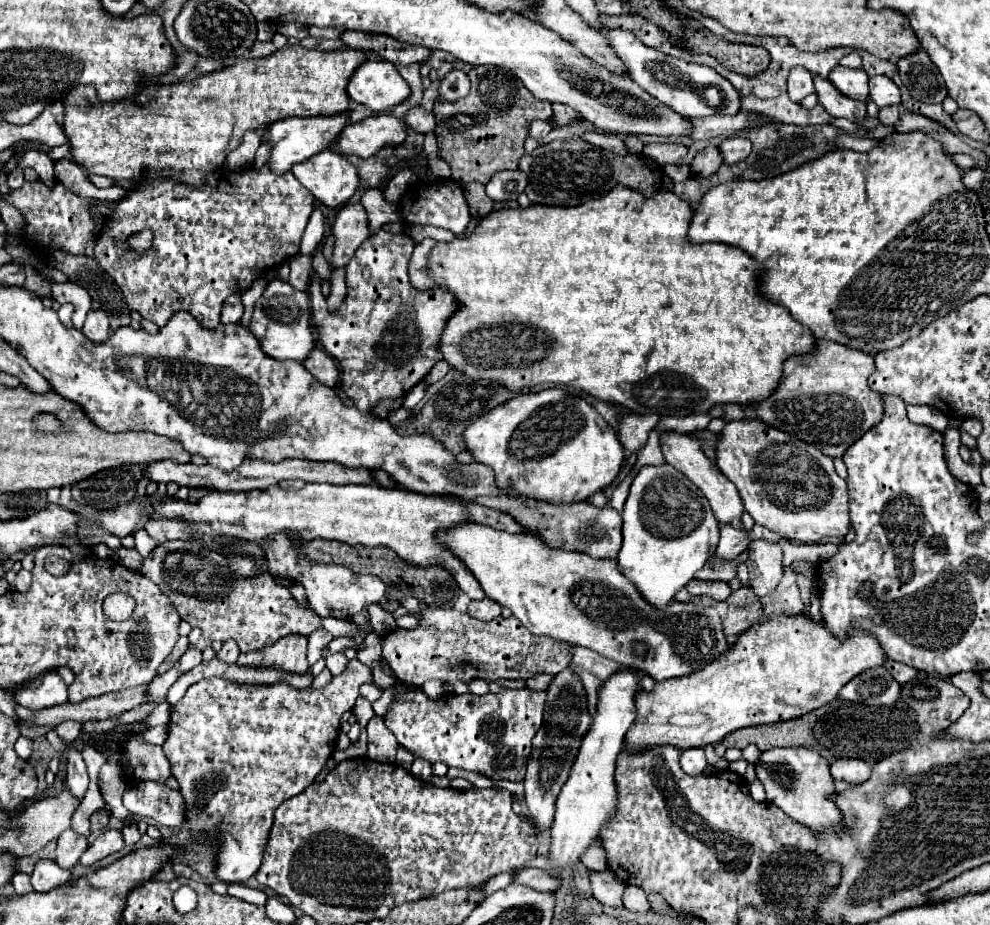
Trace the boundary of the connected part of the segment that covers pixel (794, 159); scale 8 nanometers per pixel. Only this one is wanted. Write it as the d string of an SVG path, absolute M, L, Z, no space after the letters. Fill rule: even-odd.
M770 122L764 128L758 128L754 132L748 132L744 136L750 138L752 142L752 152L746 160L734 164L734 166L722 166L714 176L706 178L704 182L688 178L686 182L674 184L676 196L684 198L690 206L696 206L698 200L716 184L724 184L730 180L764 180L764 178L774 178L780 174L786 174L798 166L804 166L806 162L818 160L828 152L838 150L840 146L836 144L836 138L842 134L840 128L832 124L822 124L822 126L798 126L798 124L784 124L784 122Z

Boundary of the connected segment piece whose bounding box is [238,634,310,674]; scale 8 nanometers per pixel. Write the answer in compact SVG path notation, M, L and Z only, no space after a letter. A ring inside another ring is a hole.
M292 634L266 650L240 654L238 666L274 666L282 672L306 674L310 672L310 664L306 660L306 636Z

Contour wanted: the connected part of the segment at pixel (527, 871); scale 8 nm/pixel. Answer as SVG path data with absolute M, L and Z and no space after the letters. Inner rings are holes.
M522 868L522 870L518 870L512 876L512 884L514 882L518 882L522 886L530 886L530 888L540 890L540 892L554 892L558 888L558 878L544 872L544 870L538 870L538 868Z

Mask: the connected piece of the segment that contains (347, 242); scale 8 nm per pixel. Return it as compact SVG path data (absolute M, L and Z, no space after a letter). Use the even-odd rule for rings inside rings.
M346 204L336 214L334 224L334 256L332 266L342 268L354 256L356 248L370 236L370 226L366 218L366 210L362 204Z

